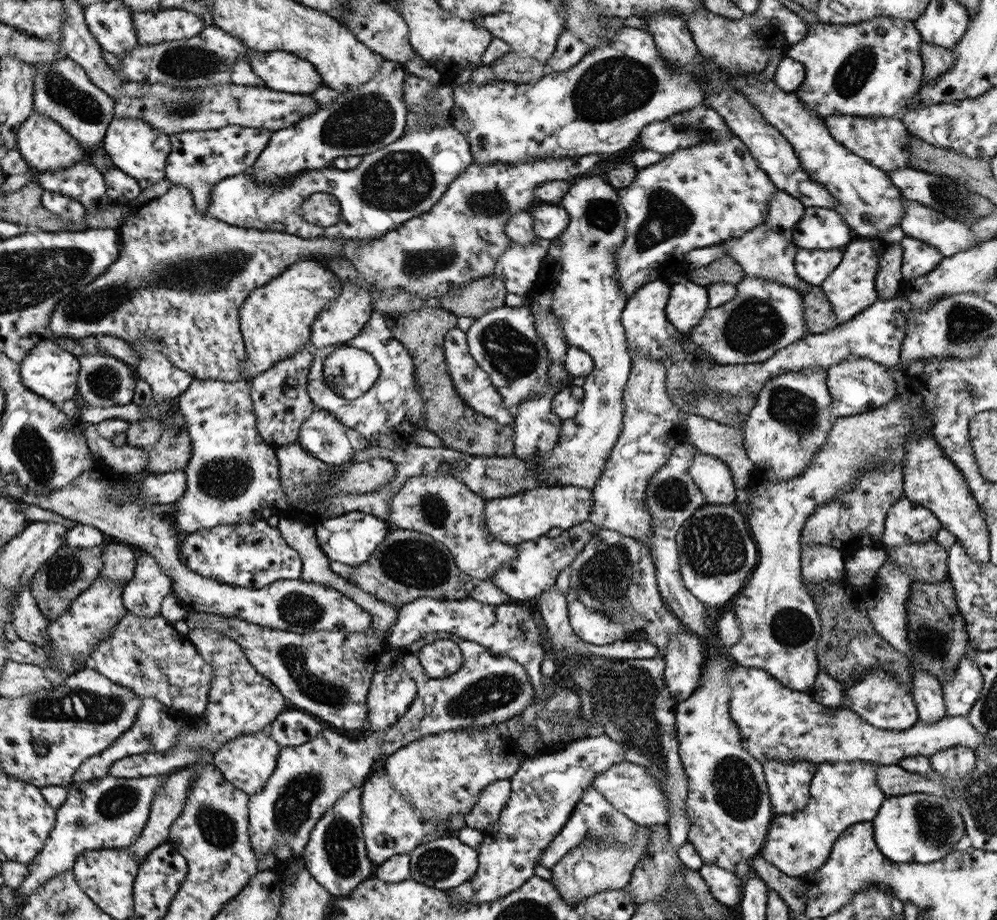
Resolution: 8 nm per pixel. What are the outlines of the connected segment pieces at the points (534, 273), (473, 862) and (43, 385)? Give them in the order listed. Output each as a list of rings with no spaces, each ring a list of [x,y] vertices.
[[[546,239],[526,245],[511,241],[508,250],[497,260],[493,275],[502,280],[507,292],[528,296],[538,282],[550,243]]]
[[[444,837],[418,845],[410,854],[410,878],[432,888],[447,890],[471,880],[478,868],[478,852],[457,837]]]
[[[47,337],[45,341],[30,350],[20,364],[21,380],[26,388],[53,402],[56,408],[62,409],[64,400],[70,400],[76,394],[76,380],[78,380],[78,370],[81,370],[81,364],[78,364],[73,353],[60,349],[51,337]]]

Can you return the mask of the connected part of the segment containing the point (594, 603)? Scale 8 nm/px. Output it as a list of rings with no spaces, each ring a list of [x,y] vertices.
[[[600,529],[569,569],[570,588],[578,594],[577,599],[586,608],[609,616],[612,622],[621,622],[630,641],[649,642],[665,655],[669,638],[686,631],[659,593],[653,556],[643,542],[614,530]]]

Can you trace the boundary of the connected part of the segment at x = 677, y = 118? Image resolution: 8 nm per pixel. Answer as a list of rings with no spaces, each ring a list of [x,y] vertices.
[[[696,105],[683,113],[674,113],[667,116],[666,120],[654,121],[647,124],[639,132],[642,146],[648,150],[669,155],[680,148],[690,148],[701,142],[711,142],[729,136],[731,130],[725,120],[709,105]]]

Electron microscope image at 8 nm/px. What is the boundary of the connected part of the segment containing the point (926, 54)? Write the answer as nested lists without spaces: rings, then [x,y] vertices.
[[[931,42],[921,43],[921,57],[923,58],[923,82],[940,79],[956,62],[952,49],[936,46]]]

